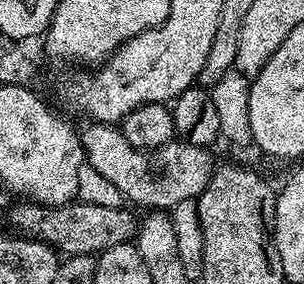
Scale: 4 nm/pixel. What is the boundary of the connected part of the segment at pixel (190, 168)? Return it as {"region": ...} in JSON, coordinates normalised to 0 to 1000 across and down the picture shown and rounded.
{"region":[[[296,430],[260,461],[286,581],[362,634],[398,687],[484,736],[559,739],[595,704],[648,701],[691,644],[704,574],[674,518],[576,493],[507,528],[451,528],[421,504],[391,447]]]}

